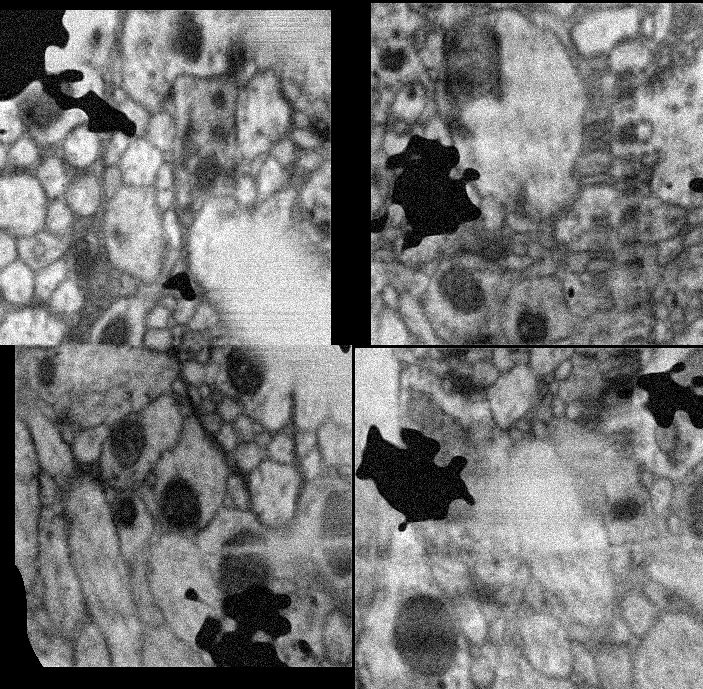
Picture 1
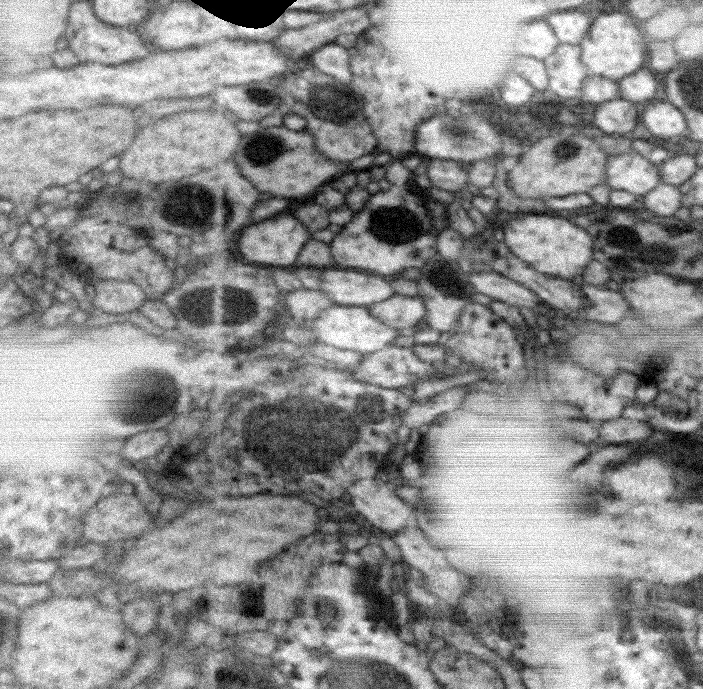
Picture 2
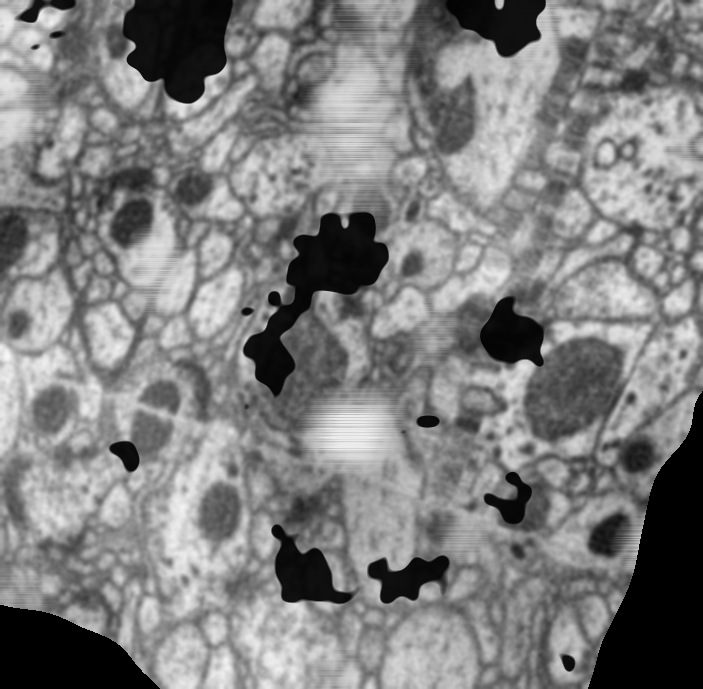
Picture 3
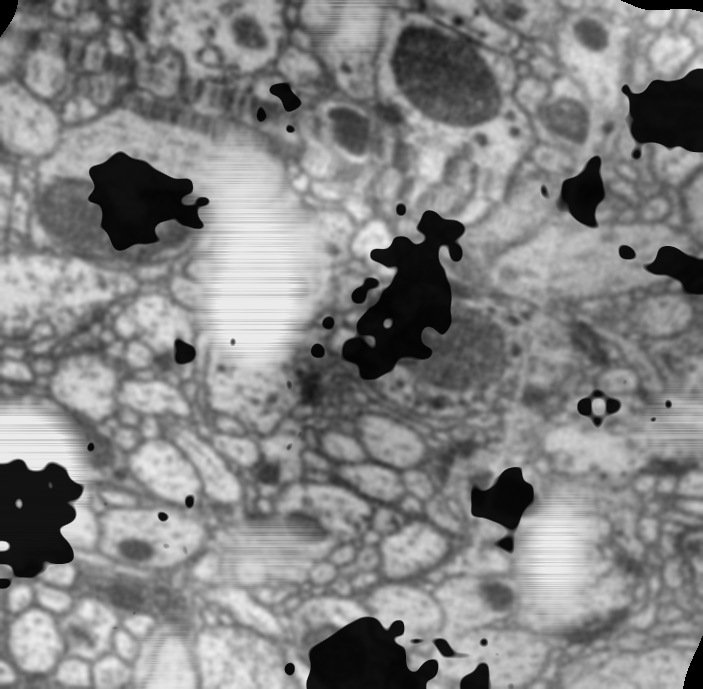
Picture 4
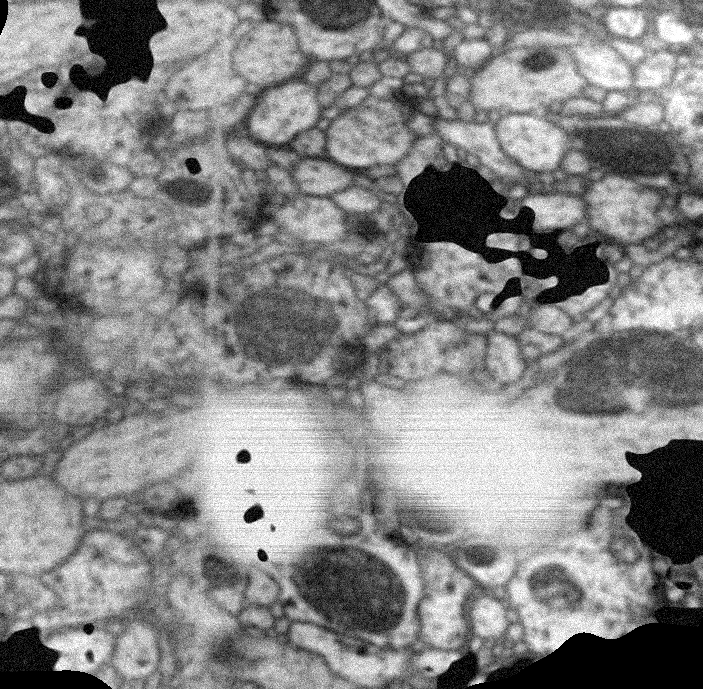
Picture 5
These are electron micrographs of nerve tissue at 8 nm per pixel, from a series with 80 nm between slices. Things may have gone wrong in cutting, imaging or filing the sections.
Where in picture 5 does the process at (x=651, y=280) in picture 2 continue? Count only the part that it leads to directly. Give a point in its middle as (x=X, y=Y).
(x=625, y=212)

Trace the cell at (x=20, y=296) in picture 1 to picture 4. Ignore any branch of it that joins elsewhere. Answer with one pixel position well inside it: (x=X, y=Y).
(x=108, y=672)

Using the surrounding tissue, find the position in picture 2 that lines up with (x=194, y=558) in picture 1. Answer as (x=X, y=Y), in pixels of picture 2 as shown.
(x=213, y=159)

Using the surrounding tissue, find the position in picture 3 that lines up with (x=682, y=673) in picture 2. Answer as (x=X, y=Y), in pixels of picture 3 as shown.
(x=648, y=82)

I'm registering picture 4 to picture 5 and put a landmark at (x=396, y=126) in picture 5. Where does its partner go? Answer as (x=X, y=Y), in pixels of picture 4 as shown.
(x=300, y=518)

